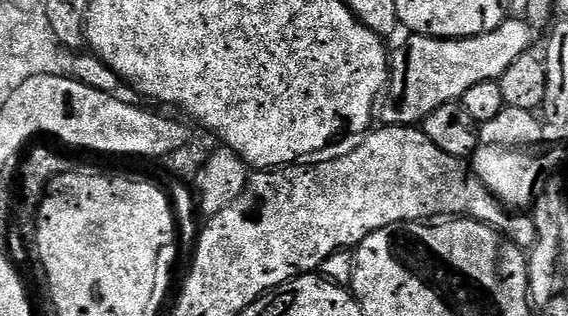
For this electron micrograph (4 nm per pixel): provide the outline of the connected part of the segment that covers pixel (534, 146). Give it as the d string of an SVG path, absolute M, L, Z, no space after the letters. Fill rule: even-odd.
M507 106L496 120L481 123L478 131L478 146L472 155L473 173L499 202L510 208L526 208L532 198L537 194L538 198L540 194L540 183L544 178L543 123L534 117L529 110Z

